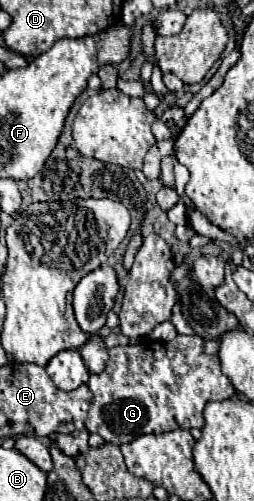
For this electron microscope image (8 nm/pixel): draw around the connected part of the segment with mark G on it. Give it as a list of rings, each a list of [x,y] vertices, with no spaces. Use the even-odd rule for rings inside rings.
[[[176,336],[170,342],[144,342],[114,346],[108,354],[110,360],[102,374],[94,374],[88,380],[88,388],[94,394],[94,402],[88,412],[86,428],[88,432],[100,434],[108,444],[126,444],[142,434],[162,434],[176,428],[202,428],[204,426],[204,406],[214,400],[228,400],[236,396],[230,382],[224,382],[218,358],[218,340],[204,340],[200,336]]]

